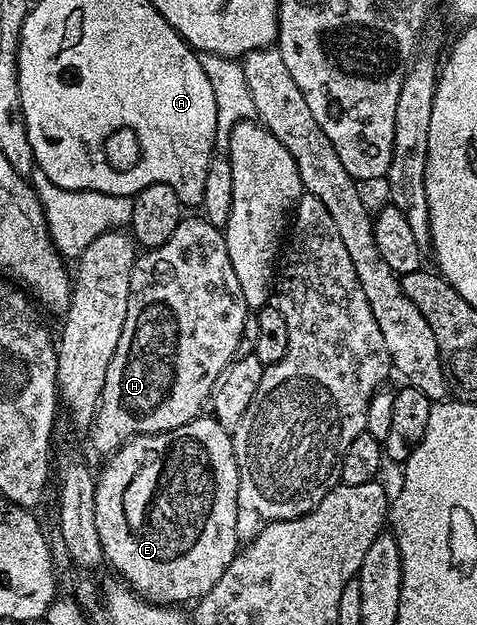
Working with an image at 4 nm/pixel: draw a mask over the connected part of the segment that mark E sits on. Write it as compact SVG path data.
M198 416L192 418L187 424L183 424L174 430L168 430L162 434L139 434L129 442L122 444L120 448L108 455L105 467L101 474L96 475L97 491L95 492L95 525L99 527L99 544L103 544L105 562L113 565L118 570L120 577L128 585L133 587L135 593L146 598L148 602L158 604L185 604L199 600L215 584L219 584L219 576L227 572L231 560L239 553L239 539L237 536L237 497L239 496L239 472L237 461L233 451L233 440L230 431L219 425L212 416Z

